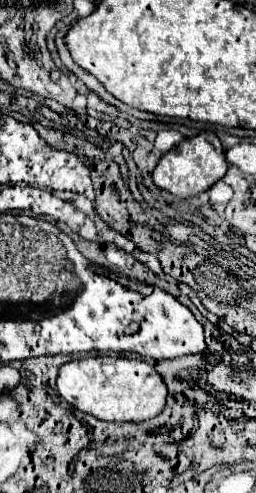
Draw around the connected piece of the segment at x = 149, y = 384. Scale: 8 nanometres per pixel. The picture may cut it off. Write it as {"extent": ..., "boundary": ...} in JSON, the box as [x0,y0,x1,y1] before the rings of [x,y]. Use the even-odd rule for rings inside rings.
{"extent":[58,357,168,423],"boundary":[[[86,357],[70,361],[60,369],[58,391],[74,409],[112,423],[142,423],[158,417],[168,397],[168,389],[156,369],[142,359],[128,357]],[[104,365],[110,367],[110,371],[106,371]]]}

